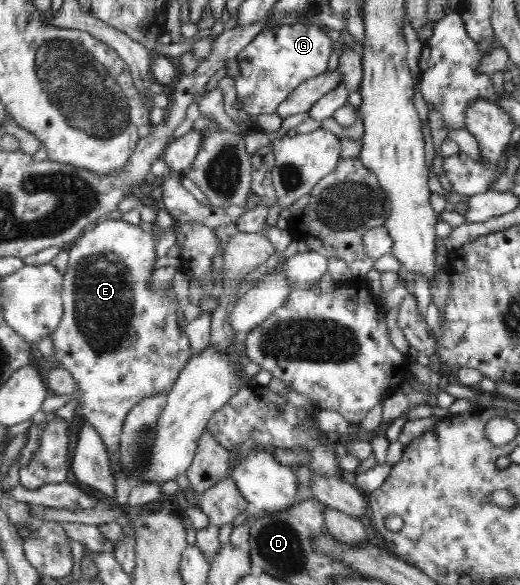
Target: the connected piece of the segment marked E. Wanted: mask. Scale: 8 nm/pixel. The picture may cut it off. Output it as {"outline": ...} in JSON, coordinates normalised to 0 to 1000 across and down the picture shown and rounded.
{"outline":[[[202,376],[202,379],[190,379],[179,390],[160,398],[160,403],[140,414],[133,421],[133,456],[125,462],[119,487],[119,516],[123,521],[121,544],[113,550],[113,557],[98,568],[96,574],[104,588],[104,603],[98,617],[112,617],[115,621],[113,627],[121,627],[133,632],[133,638],[144,648],[150,656],[150,663],[156,663],[160,675],[154,679],[154,692],[158,696],[160,715],[171,720],[171,725],[188,738],[188,744],[198,750],[202,762],[208,769],[208,778],[212,783],[212,793],[219,797],[223,815],[221,815],[221,851],[223,858],[231,867],[240,865],[248,858],[248,844],[256,831],[248,829],[244,815],[240,815],[240,805],[237,798],[229,798],[225,786],[229,786],[229,752],[233,749],[233,735],[237,735],[240,715],[250,699],[254,699],[262,691],[267,691],[275,682],[290,677],[294,672],[323,672],[335,653],[340,650],[344,639],[352,634],[352,629],[362,622],[365,612],[373,607],[369,602],[369,591],[365,590],[360,569],[342,556],[342,530],[344,515],[340,515],[338,491],[312,494],[310,497],[294,497],[287,491],[285,475],[294,472],[296,451],[302,443],[302,429],[298,429],[300,412],[294,410],[294,403],[287,397],[277,397],[267,385],[250,383],[248,379],[238,379],[237,376]]]}

